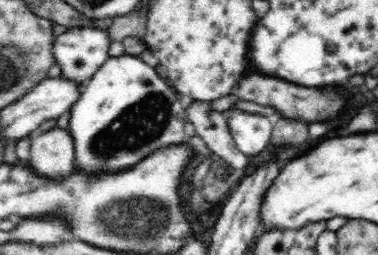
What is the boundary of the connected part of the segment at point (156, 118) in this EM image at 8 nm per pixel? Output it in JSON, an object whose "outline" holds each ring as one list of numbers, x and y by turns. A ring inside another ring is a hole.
{"outline":[[124,53,109,57,83,85,77,103,70,109,69,133,74,141,74,160,79,173,89,178,117,173,171,143,191,143,201,157,213,162,215,154,201,137,185,135,186,109,181,107,182,101,174,98,175,92,139,56]]}

